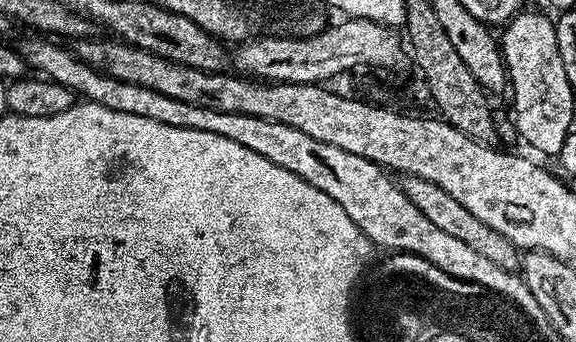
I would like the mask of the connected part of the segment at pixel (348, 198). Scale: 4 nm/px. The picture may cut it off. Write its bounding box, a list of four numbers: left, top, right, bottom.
[16,37,543,320]

